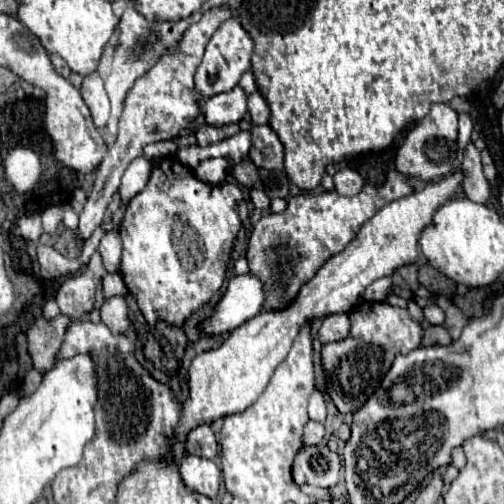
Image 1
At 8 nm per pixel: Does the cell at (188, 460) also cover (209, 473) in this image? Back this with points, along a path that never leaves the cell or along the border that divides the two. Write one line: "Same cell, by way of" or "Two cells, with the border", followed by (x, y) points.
Same cell, by way of (199, 469)

